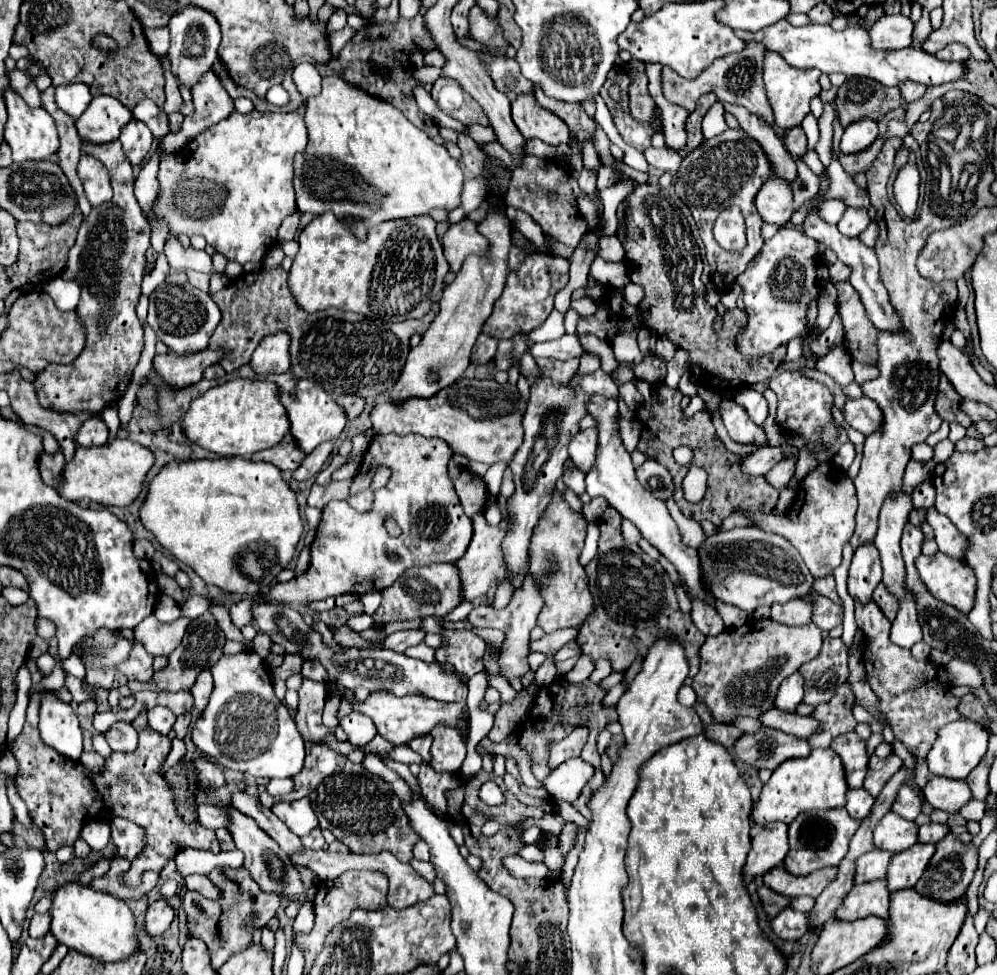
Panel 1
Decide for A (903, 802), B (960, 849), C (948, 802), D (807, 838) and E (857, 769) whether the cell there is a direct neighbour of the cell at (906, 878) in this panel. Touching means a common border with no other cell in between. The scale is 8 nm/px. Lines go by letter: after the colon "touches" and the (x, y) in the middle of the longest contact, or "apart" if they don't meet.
A: apart
B: touches (925, 867)
C: apart
D: apart
E: apart

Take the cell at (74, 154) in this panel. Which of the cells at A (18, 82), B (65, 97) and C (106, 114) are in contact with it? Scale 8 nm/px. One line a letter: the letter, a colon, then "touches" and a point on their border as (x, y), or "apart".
A: touches (40, 99)
B: touches (60, 108)
C: touches (77, 131)

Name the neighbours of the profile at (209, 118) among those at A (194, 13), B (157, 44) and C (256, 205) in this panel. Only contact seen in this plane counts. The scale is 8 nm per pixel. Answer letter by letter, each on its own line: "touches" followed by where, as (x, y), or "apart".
A: touches (199, 77)
B: apart
C: touches (211, 125)

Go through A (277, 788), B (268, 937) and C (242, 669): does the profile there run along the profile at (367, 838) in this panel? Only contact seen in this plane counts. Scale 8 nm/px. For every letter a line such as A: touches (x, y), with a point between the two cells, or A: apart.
A: touches (293, 788)
B: apart
C: touches (303, 760)

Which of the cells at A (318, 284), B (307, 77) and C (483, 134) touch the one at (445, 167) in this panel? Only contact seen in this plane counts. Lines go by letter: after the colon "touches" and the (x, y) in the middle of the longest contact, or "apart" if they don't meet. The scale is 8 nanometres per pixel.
A: touches (381, 223)
B: touches (317, 91)
C: apart

